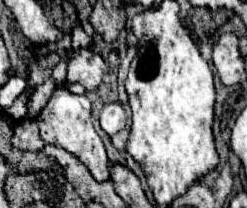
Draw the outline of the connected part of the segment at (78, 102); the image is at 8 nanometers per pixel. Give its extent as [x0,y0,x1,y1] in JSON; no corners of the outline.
[36,89,110,181]

